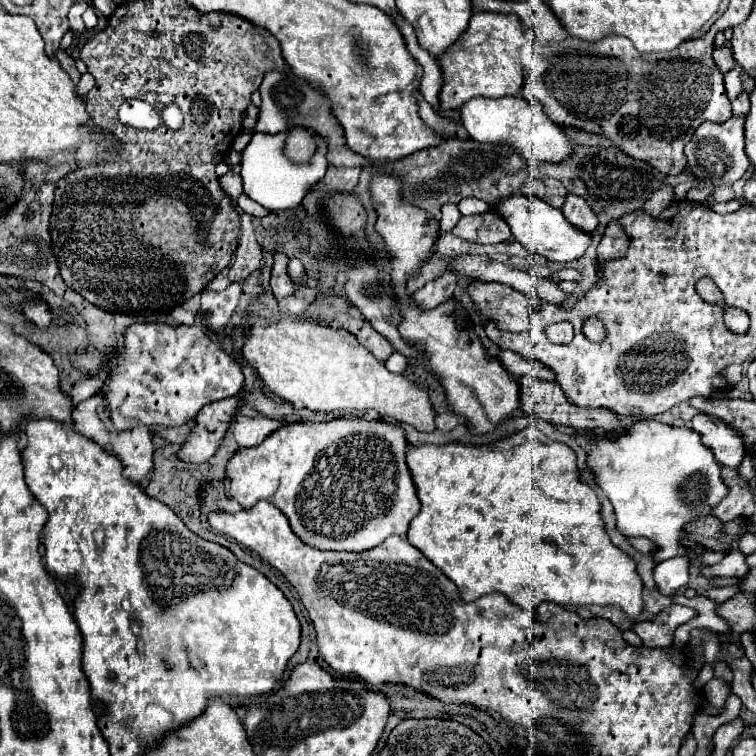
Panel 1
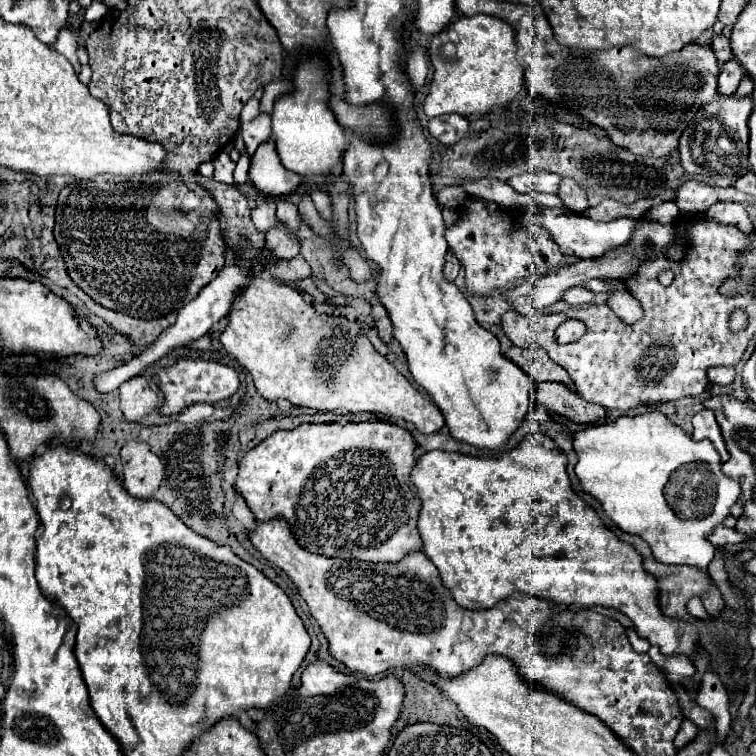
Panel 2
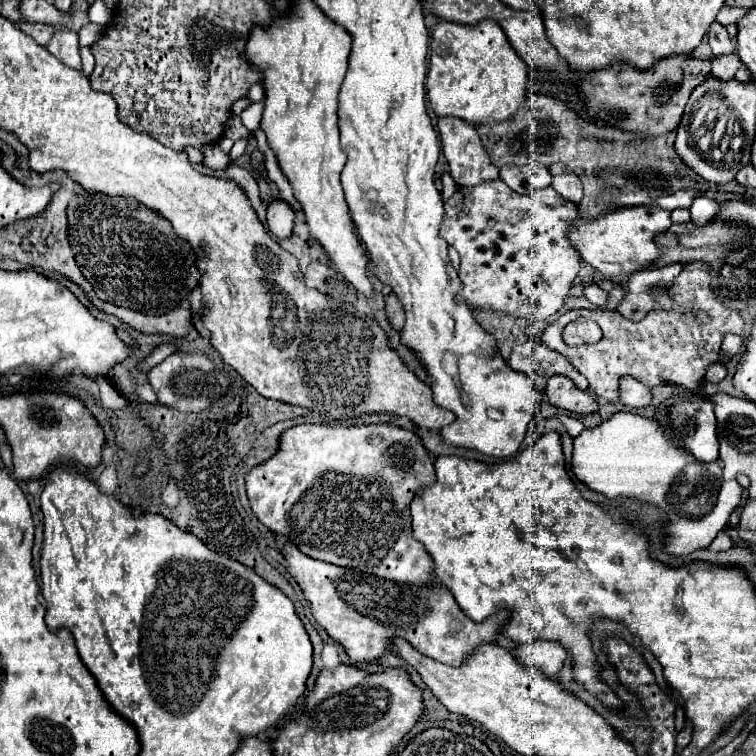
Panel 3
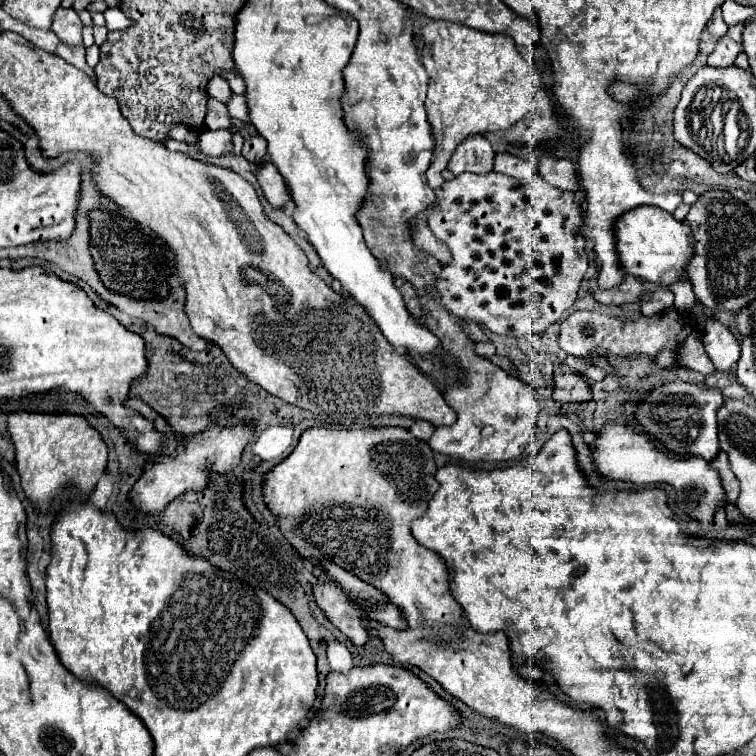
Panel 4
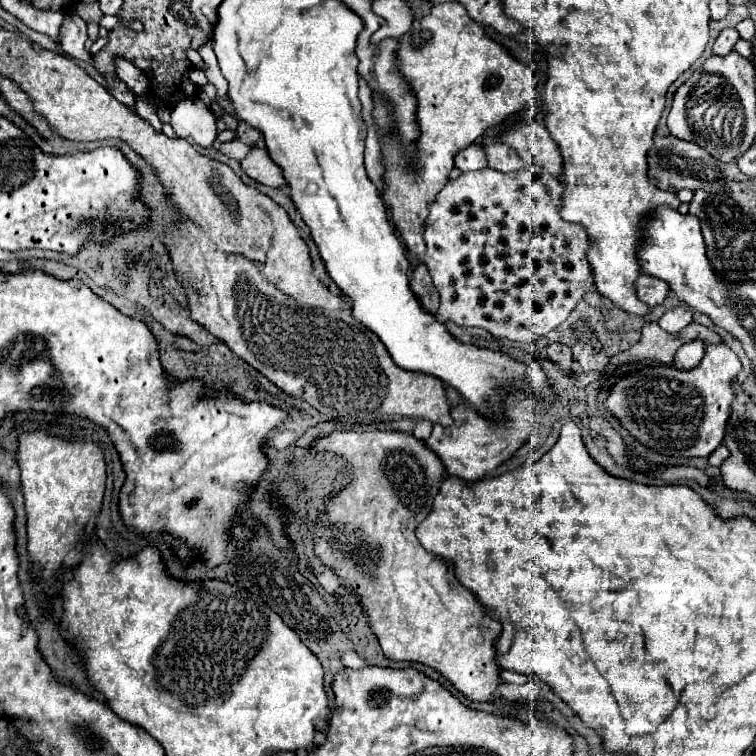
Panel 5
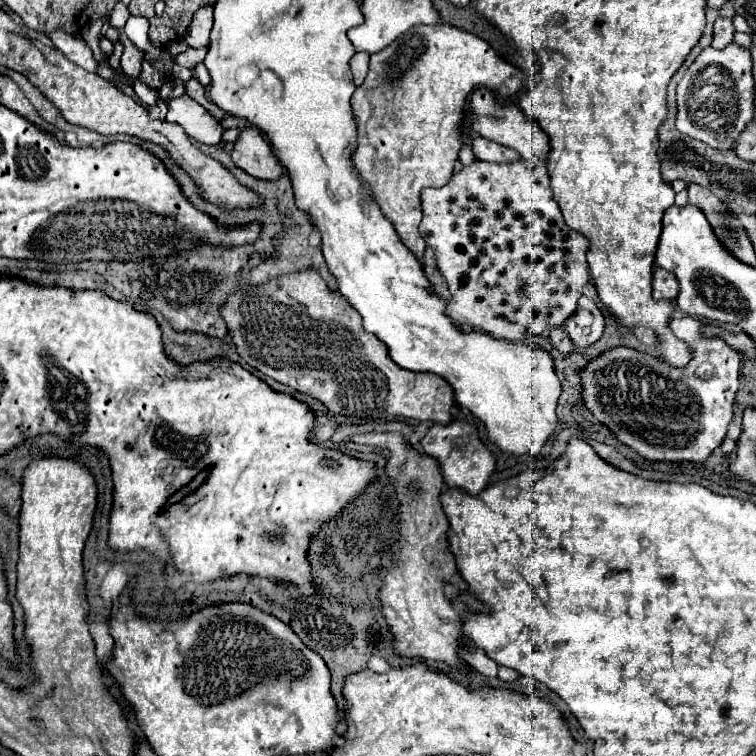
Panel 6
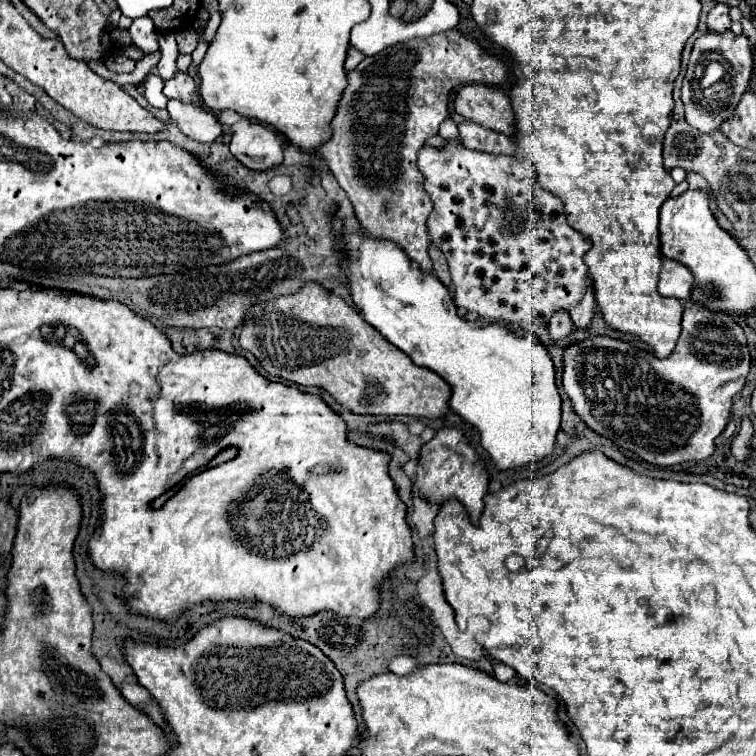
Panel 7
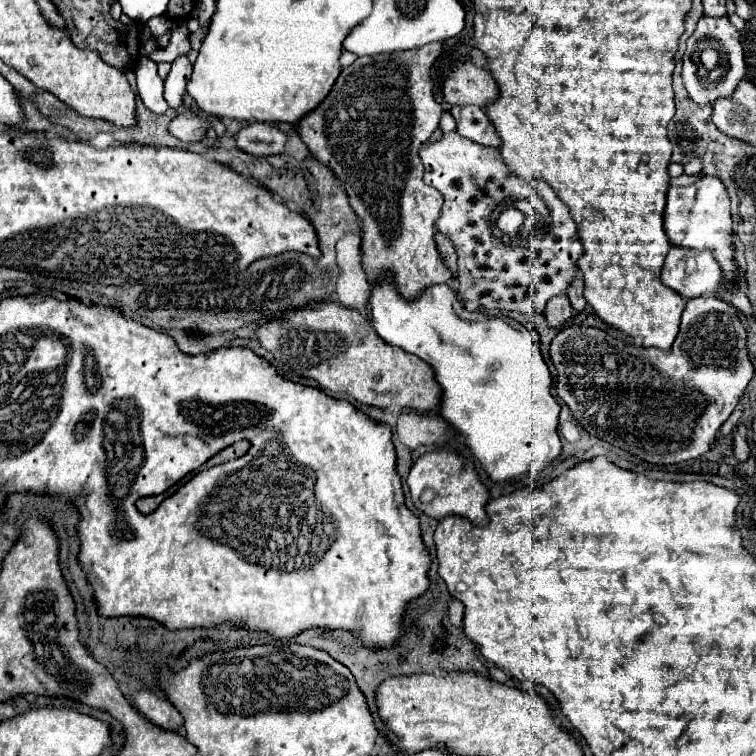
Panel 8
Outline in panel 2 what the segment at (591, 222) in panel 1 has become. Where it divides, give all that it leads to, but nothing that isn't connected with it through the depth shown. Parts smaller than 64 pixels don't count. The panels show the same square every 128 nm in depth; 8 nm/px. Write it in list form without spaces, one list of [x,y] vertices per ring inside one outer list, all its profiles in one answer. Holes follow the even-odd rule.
[[[564,178],[562,184],[560,184],[560,194],[558,196],[564,202],[564,206],[570,208],[576,214],[582,214],[584,210],[590,208],[588,206],[588,200],[586,200],[586,192],[574,180]]]

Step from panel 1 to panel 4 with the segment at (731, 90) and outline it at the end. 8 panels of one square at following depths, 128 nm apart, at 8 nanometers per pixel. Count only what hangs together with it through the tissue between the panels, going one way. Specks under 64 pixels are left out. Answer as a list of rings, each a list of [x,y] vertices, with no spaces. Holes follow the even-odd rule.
[[[724,36],[724,40],[716,42],[714,52],[708,56],[708,64],[714,68],[728,68],[734,64],[740,52],[742,52],[742,46],[736,44],[730,36]]]

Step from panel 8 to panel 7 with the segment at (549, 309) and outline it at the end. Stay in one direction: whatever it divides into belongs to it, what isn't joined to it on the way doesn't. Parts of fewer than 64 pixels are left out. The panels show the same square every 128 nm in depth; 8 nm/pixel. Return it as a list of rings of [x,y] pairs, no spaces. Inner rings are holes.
[[[556,312],[556,316],[552,316],[552,320],[548,322],[548,332],[554,342],[568,336],[572,332],[572,320],[568,312]]]

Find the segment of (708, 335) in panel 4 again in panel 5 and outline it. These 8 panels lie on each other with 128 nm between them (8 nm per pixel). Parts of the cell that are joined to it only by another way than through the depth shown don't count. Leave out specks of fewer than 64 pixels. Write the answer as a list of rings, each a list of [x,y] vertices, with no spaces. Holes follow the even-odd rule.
[[[708,344],[706,356],[698,368],[678,372],[674,366],[644,366],[640,372],[622,376],[612,388],[606,408],[620,420],[620,424],[644,446],[676,458],[708,458],[722,442],[726,422],[730,416],[730,402],[734,400],[732,380],[740,372],[738,356],[726,344]]]

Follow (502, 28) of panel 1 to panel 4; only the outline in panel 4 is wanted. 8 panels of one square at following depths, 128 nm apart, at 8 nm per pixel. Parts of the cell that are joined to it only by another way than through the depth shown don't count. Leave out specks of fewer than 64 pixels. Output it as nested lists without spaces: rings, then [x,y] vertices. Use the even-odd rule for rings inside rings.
[[[432,20],[422,28],[422,62],[430,76],[426,112],[434,128],[434,162],[430,164],[430,188],[436,190],[444,184],[442,170],[446,168],[454,148],[470,134],[486,134],[496,130],[506,130],[524,118],[530,110],[534,94],[540,90],[540,76],[528,66],[526,58],[516,48],[508,34],[484,34],[468,26],[458,26],[454,22]]]

